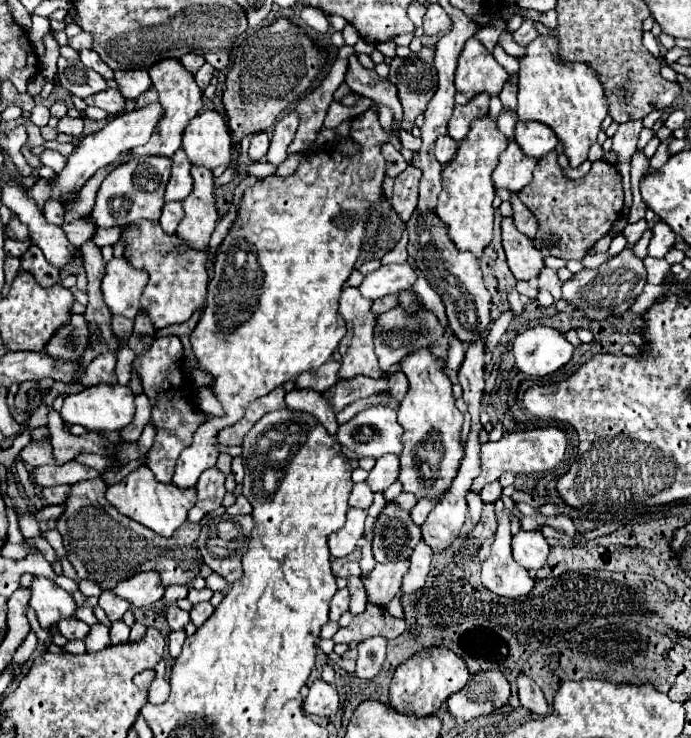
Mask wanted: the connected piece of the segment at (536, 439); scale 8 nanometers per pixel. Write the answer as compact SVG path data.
M537 428L529 432L513 432L505 434L499 442L487 442L481 444L481 476L473 480L471 490L481 492L481 488L489 482L499 480L503 472L515 472L515 474L535 474L535 472L549 472L553 470L565 454L565 434L559 428Z

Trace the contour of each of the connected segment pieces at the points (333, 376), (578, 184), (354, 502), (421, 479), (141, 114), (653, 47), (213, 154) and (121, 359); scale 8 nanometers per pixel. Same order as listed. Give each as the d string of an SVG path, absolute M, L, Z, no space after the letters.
M329 360L327 364L323 364L323 368L315 372L303 372L303 376L295 380L295 388L325 392L337 382L337 370L339 370L339 362Z
M555 150L537 162L533 180L519 192L519 198L537 218L533 246L545 256L557 256L563 260L581 260L597 240L609 234L611 226L623 214L621 174L613 164L595 160L587 176L571 180L563 174Z
M365 482L361 484L355 484L353 490L351 490L351 496L349 496L349 506L353 508L369 508L373 502L373 492L367 488Z
M431 346L409 352L401 362L401 370L409 380L409 392L405 394L397 412L397 420L405 430L399 480L403 490L413 492L417 498L439 496L453 482L465 454L459 442L463 414L455 406L455 396L451 390L453 382L445 372L445 362L433 356Z
M151 104L151 106L145 106L145 108L137 108L137 110L133 110L133 112L127 112L127 114L123 114L121 118L111 120L103 130L85 136L85 138L79 142L79 146L67 156L67 166L65 166L61 172L57 172L53 178L49 178L49 180L39 178L39 180L27 190L27 196L31 196L41 210L43 210L43 206L45 206L49 200L63 202L65 196L75 194L77 190L81 190L83 184L87 182L87 178L95 174L95 170L99 170L101 166L107 166L107 164L111 164L111 162L115 162L117 156L119 156L123 150L143 146L143 144L149 140L155 124L157 124L159 118L161 118L161 114L163 114L163 108L161 108L159 104Z
M644 31L643 33L643 45L649 52L651 52L657 60L660 59L659 43L656 37L651 33L651 31Z
M217 112L197 114L183 132L181 148L187 152L191 164L199 164L209 170L229 166L231 138L223 116Z
M121 348L117 354L117 378L121 384L129 382L129 370L131 370L131 362L133 362L133 352L129 348Z

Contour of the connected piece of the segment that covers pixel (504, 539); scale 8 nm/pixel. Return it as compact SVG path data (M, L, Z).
M505 495L501 496L505 509L499 518L499 528L495 534L495 542L491 544L489 556L481 564L481 580L483 586L499 596L517 598L529 594L533 588L533 578L529 578L527 570L515 564L511 556L511 530L507 516L511 514L513 500Z

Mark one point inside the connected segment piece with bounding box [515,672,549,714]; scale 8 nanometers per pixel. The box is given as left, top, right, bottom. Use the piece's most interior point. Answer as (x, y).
(530, 695)

